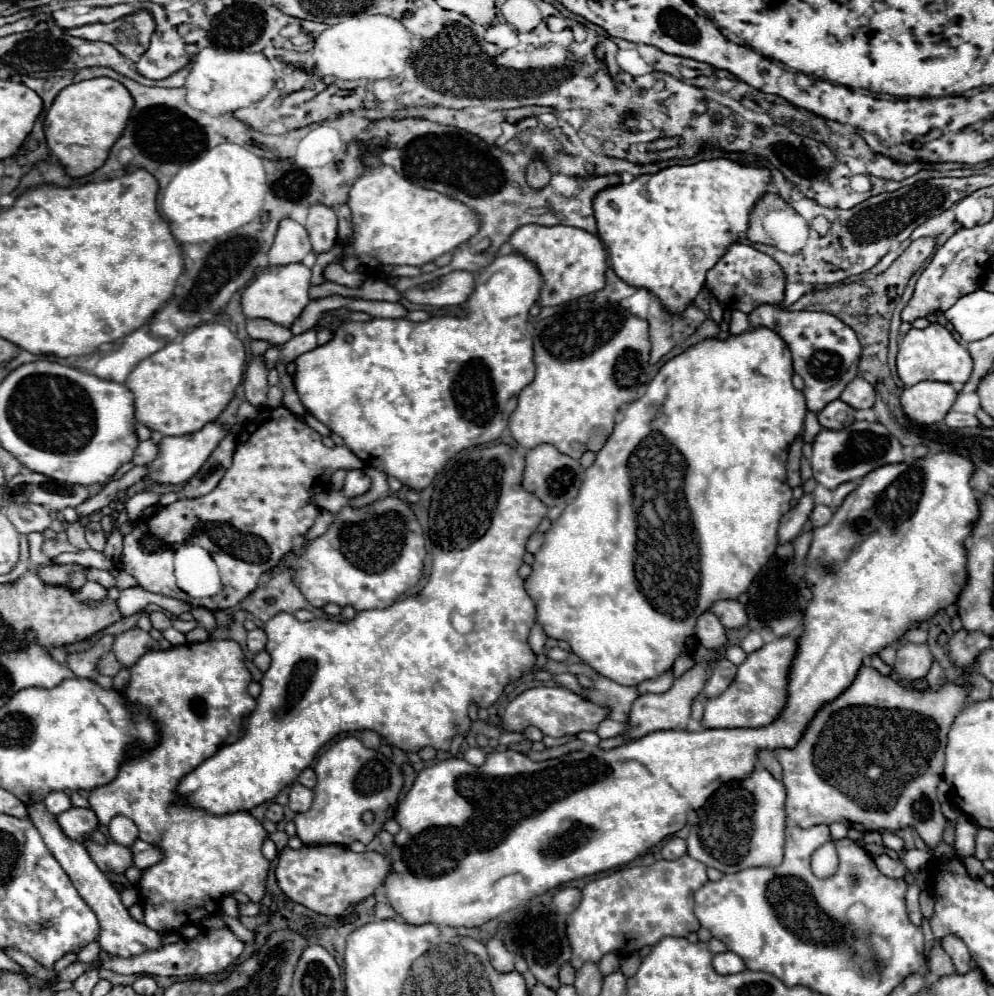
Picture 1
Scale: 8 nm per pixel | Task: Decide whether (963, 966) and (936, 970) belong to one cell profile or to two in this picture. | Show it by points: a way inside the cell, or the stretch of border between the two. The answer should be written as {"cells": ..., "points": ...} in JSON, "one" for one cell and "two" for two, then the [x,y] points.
{"cells":"two","points":[[940,942],[943,950],[952,958],[956,973]]}

